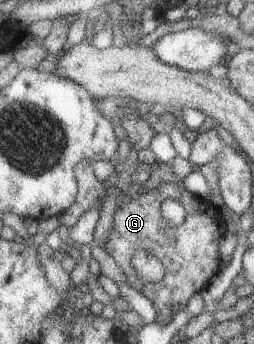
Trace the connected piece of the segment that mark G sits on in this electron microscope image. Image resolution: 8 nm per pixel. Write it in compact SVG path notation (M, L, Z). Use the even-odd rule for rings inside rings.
M161 182L156 188L135 199L117 196L118 208L115 209L112 229L104 245L111 259L118 265L125 283L149 299L154 307L154 322L165 325L177 310L186 307L193 292L199 292L210 283L210 277L221 268L218 252L218 239L224 232L224 213L221 207L211 200L194 198L187 190L173 182ZM165 200L180 203L185 210L183 221L171 227L161 217L160 205ZM137 250L145 250L164 267L164 276L158 282L145 282L136 275L131 260Z

